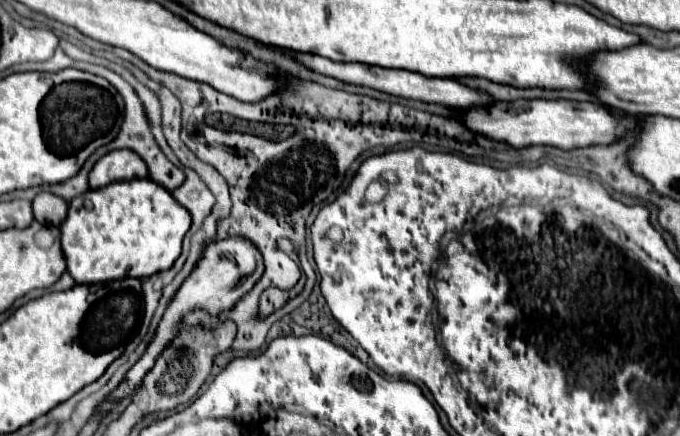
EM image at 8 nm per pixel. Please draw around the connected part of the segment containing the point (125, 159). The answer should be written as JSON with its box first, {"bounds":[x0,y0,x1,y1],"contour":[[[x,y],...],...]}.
{"bounds":[89,149,147,189],"contour":[[[117,149],[103,155],[89,173],[89,187],[99,189],[115,181],[145,179],[147,167],[141,157],[129,149]]]}

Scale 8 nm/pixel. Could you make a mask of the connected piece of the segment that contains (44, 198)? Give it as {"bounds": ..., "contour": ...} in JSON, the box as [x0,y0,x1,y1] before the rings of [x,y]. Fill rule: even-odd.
{"bounds":[33,191,67,227],"contour":[[[41,191],[33,199],[33,217],[41,225],[59,227],[61,221],[65,221],[65,213],[67,213],[67,201],[63,201],[61,197],[57,197],[53,193]]]}

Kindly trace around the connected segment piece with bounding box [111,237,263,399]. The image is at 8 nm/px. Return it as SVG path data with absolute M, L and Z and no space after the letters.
M231 237L231 239L219 241L219 243L211 245L211 247L207 247L207 251L199 259L199 263L195 265L191 275L183 281L181 289L173 297L171 305L167 307L167 311L165 311L165 315L163 315L163 319L159 323L157 335L151 341L151 345L147 347L145 355L131 367L131 371L125 377L125 381L117 387L117 391L111 393L111 397L121 399L121 397L129 395L135 387L141 385L145 373L153 367L155 357L159 357L159 353L165 349L165 345L169 345L171 339L177 335L177 331L179 331L177 325L179 325L183 315L191 313L195 307L201 307L201 309L207 309L213 317L217 317L219 311L231 309L255 285L255 281L261 277L261 273L263 273L263 259L257 253L257 249L253 249L253 245L249 245L249 241L245 241L245 239Z

